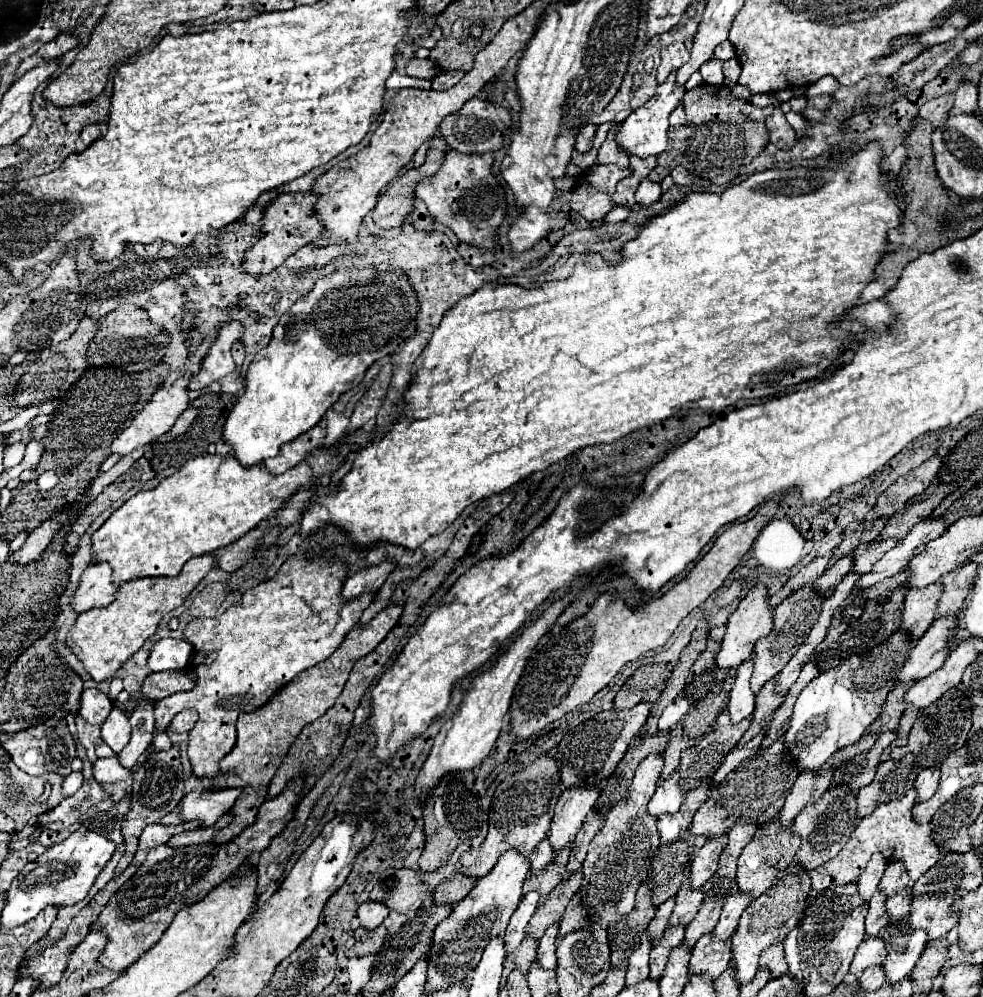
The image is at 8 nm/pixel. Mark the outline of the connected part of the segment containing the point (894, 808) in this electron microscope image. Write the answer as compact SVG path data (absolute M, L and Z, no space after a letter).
M910 789L904 799L896 799L890 803L882 803L870 817L864 817L856 831L850 835L844 849L830 859L830 863L824 863L810 871L812 877L812 893L810 899L820 895L830 885L846 885L852 881L858 881L860 873L864 871L866 863L870 861L872 853L882 853L888 861L902 861L908 869L908 875L912 881L922 877L930 867L934 867L946 853L934 843L932 839L932 825L930 823L916 823L912 817L912 807L916 803L916 791Z

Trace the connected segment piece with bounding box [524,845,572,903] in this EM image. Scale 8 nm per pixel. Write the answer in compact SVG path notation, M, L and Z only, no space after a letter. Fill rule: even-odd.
M572 845L558 851L556 859L552 859L548 865L546 865L546 871L542 875L530 875L524 883L524 893L536 889L540 891L540 903L548 897L550 889L554 889L560 881L562 881L562 871L566 869L566 861L568 861L568 853L570 853Z

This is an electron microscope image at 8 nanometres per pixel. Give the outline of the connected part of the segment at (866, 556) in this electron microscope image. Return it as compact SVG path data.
M886 539L886 541L870 541L870 543L860 543L854 551L856 559L854 559L854 571L864 575L870 573L874 563L892 547L896 547L896 539Z

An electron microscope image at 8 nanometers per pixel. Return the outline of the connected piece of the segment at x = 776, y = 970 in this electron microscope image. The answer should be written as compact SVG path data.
M774 943L766 947L766 951L762 951L760 967L768 967L772 977L780 977L786 973L786 957L784 957L782 943Z

